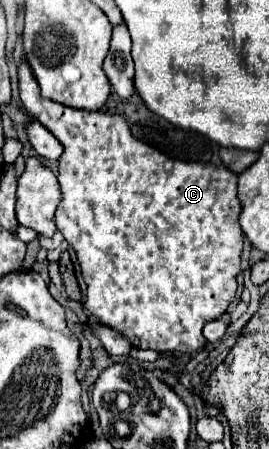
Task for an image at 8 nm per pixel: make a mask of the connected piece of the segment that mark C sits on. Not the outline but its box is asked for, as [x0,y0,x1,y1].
[18,61,244,353]

